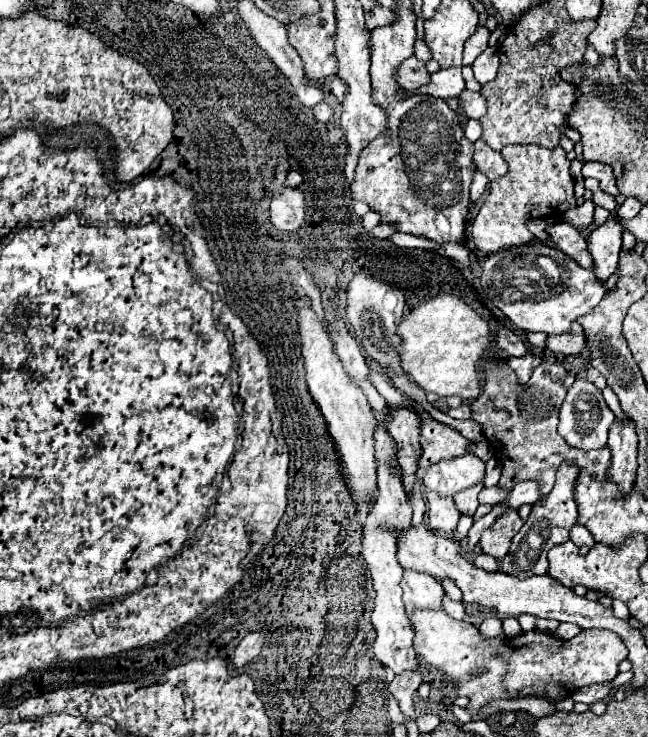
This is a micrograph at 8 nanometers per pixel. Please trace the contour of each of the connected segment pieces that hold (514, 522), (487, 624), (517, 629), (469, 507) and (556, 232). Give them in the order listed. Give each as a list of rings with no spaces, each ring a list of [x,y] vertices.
[[[508,510],[502,514],[488,530],[482,532],[480,538],[480,548],[482,552],[494,556],[494,558],[504,558],[506,552],[510,550],[514,534],[522,528],[522,518],[518,516],[518,510]]]
[[[488,618],[482,622],[480,626],[480,632],[484,638],[494,638],[494,636],[500,636],[502,634],[502,626],[500,626],[500,620],[498,618]]]
[[[508,618],[502,622],[502,626],[504,632],[508,638],[514,638],[520,634],[522,634],[521,626],[517,620],[517,618]]]
[[[474,486],[470,490],[464,490],[460,494],[454,496],[454,502],[456,502],[456,508],[462,512],[462,514],[474,514],[476,508],[478,508],[478,492],[482,490],[482,486]]]
[[[558,222],[554,226],[548,226],[546,232],[550,234],[550,240],[554,242],[554,246],[558,250],[562,250],[570,258],[574,258],[580,266],[592,268],[592,256],[588,254],[588,242],[574,226]]]

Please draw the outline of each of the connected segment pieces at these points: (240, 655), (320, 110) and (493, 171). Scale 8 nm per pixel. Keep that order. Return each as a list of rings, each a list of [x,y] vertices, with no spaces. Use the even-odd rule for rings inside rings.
[[[250,632],[250,634],[246,634],[244,640],[234,650],[234,658],[232,658],[234,668],[242,668],[248,662],[252,662],[260,654],[264,642],[266,642],[266,634],[264,632]]]
[[[320,102],[318,106],[314,106],[312,112],[320,122],[332,122],[334,120],[334,110],[326,102]]]
[[[481,138],[474,142],[473,160],[476,168],[482,170],[488,180],[496,180],[506,174],[506,162],[500,152],[492,150]]]

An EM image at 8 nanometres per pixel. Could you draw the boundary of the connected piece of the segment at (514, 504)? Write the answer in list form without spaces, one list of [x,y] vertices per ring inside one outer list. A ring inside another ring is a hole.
[[[524,480],[512,488],[508,498],[504,500],[510,508],[520,508],[522,504],[534,504],[540,498],[540,486],[532,480]]]

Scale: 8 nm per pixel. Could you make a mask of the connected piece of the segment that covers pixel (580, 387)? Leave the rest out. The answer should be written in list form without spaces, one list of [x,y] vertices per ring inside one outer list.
[[[576,378],[576,382],[572,384],[572,388],[568,390],[562,406],[560,406],[560,424],[558,424],[558,432],[564,436],[564,440],[570,446],[582,448],[582,450],[592,450],[592,448],[600,448],[606,446],[608,440],[608,430],[614,422],[614,412],[608,408],[602,390],[598,390],[590,380],[586,378]]]

